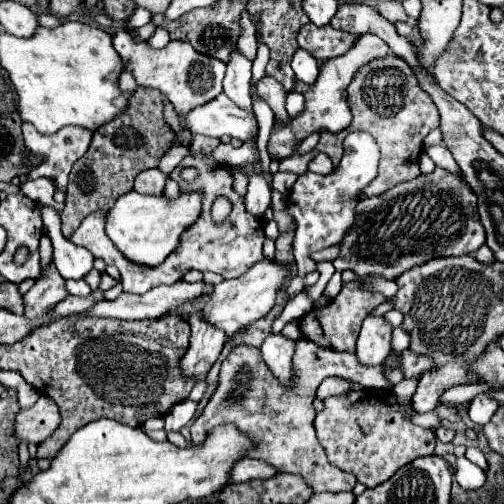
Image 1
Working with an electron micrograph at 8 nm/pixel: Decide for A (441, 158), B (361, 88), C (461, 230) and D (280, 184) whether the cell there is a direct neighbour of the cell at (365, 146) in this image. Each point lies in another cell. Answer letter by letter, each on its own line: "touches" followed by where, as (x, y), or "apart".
A: apart
B: touches (378, 159)
C: touches (354, 219)
D: touches (292, 186)

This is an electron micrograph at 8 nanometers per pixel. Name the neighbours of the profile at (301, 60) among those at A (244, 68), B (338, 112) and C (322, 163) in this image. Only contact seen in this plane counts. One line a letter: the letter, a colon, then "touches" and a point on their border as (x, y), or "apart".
A: apart
B: touches (317, 77)
C: apart

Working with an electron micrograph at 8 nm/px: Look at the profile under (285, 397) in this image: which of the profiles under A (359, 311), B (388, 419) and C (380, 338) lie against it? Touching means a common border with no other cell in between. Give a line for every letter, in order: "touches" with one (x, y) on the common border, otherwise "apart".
A: touches (326, 348)
B: touches (325, 452)
C: touches (363, 363)

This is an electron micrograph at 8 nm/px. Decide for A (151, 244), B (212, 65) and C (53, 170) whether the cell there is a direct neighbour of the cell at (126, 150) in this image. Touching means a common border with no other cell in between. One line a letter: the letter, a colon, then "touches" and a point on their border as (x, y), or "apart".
A: touches (119, 198)
B: touches (154, 88)
C: touches (77, 160)

